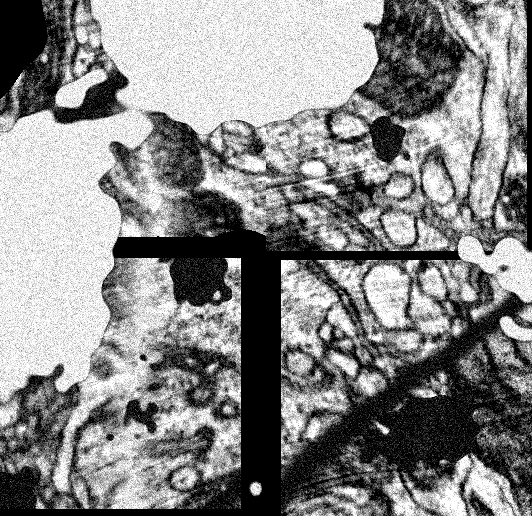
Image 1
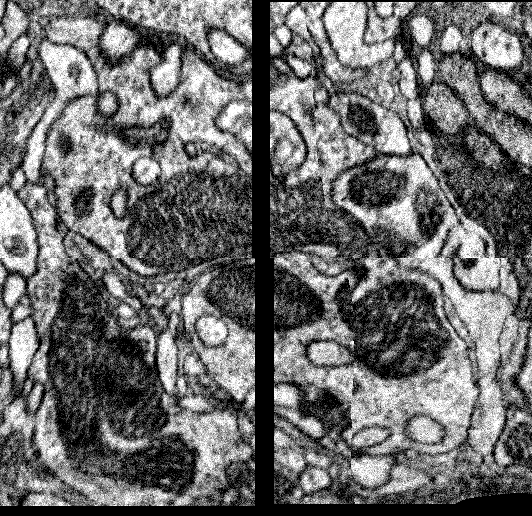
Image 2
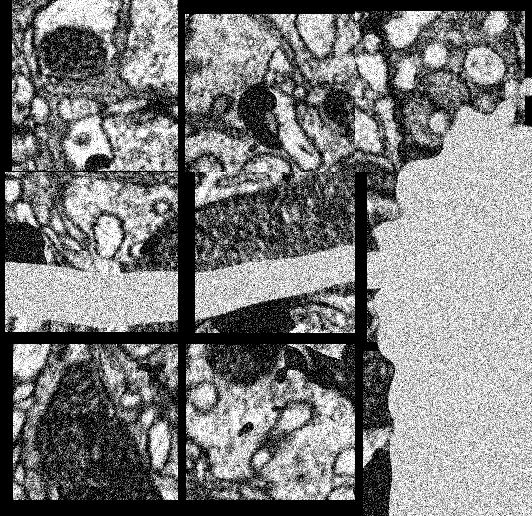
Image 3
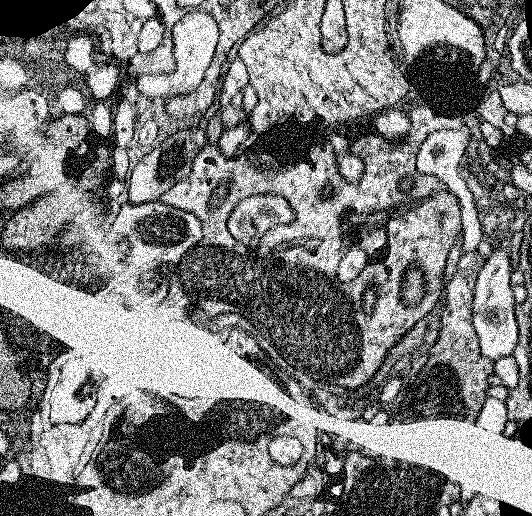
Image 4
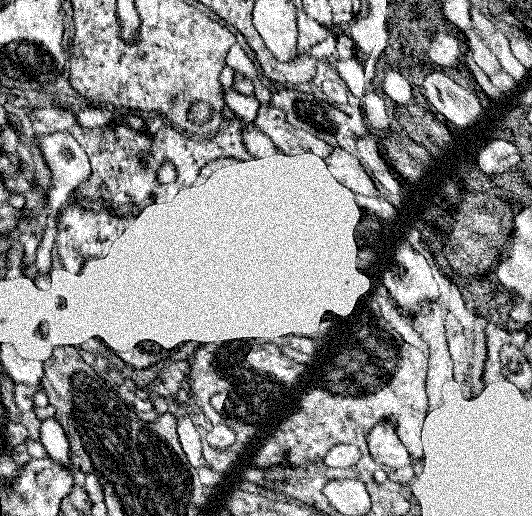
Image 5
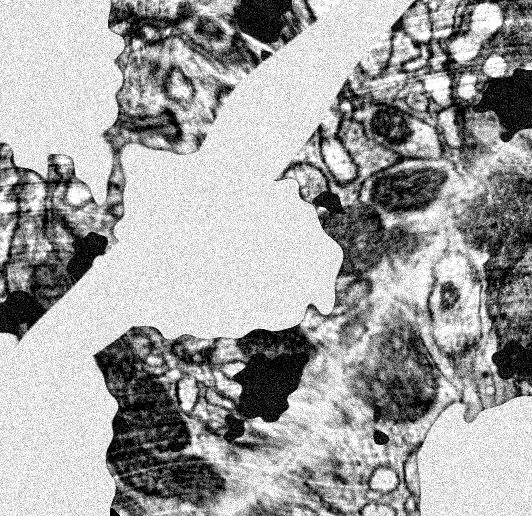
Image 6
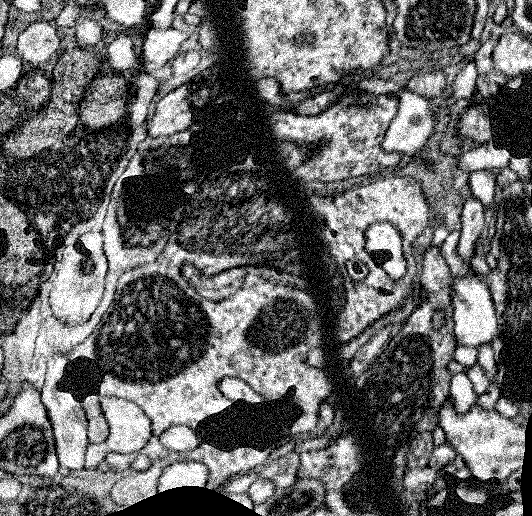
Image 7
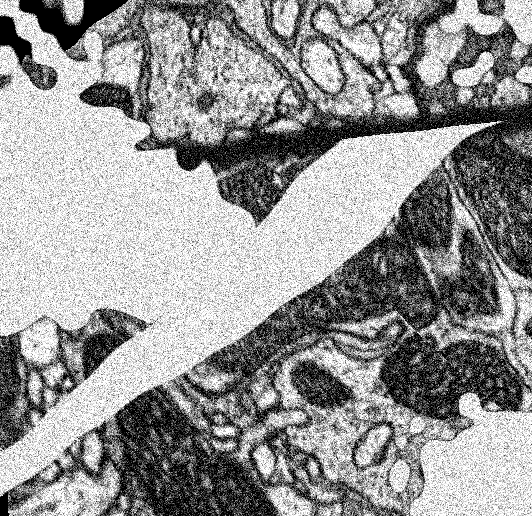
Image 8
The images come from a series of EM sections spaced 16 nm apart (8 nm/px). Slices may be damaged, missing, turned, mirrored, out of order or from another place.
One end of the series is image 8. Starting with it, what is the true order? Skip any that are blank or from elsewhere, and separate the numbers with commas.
8, 7, 3, 6, 5, 1, 4, 2

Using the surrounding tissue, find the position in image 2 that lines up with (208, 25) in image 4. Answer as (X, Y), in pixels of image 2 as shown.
(333, 11)

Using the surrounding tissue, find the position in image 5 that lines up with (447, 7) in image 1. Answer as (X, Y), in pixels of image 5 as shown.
(381, 303)

